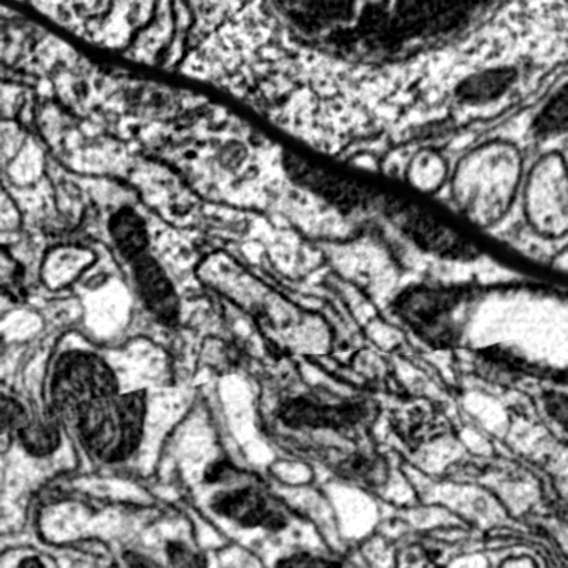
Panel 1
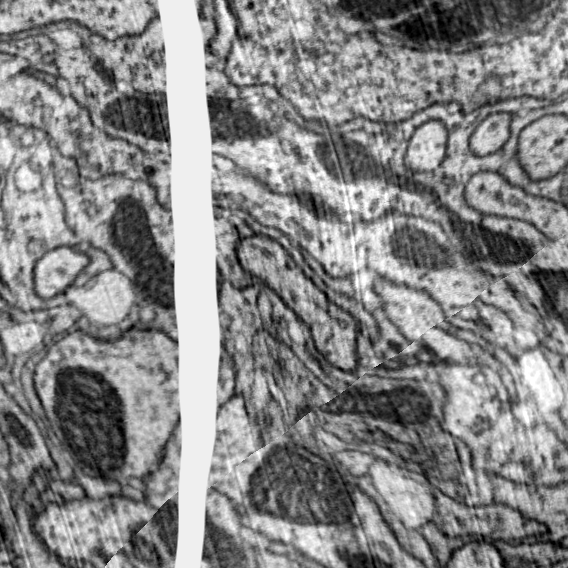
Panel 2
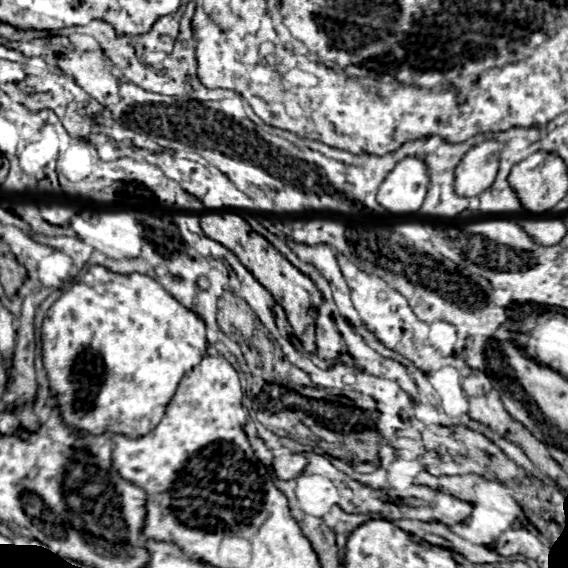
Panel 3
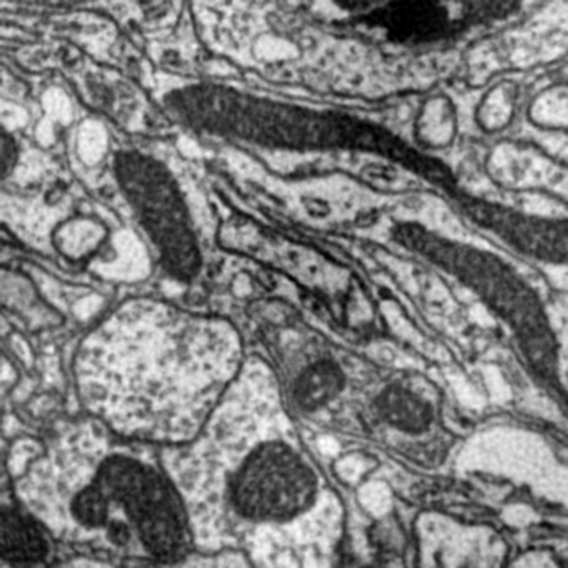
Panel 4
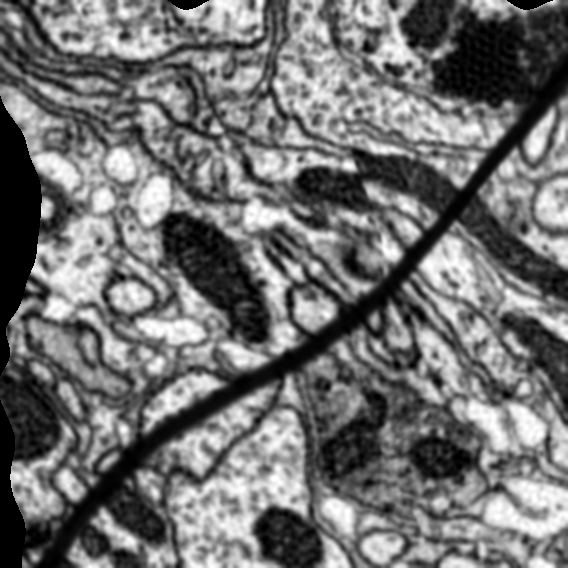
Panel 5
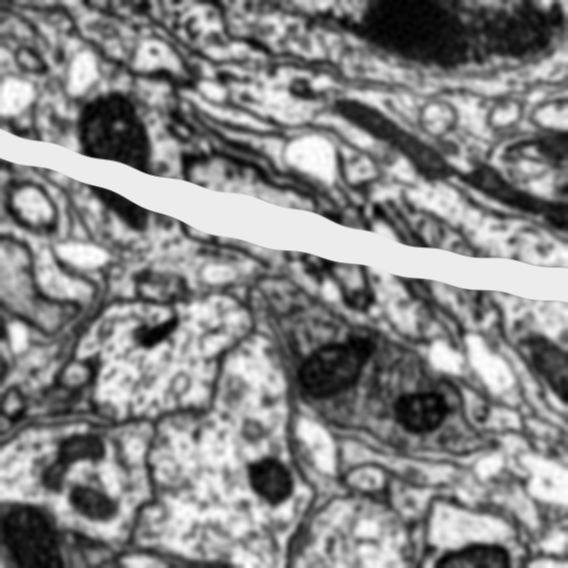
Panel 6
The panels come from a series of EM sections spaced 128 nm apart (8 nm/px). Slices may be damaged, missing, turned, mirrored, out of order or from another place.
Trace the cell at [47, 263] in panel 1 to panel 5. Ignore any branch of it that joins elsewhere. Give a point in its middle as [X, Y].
[130, 296]

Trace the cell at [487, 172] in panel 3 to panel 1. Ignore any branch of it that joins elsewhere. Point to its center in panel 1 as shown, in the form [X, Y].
[425, 173]

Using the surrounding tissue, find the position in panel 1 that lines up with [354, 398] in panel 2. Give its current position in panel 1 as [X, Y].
[318, 401]

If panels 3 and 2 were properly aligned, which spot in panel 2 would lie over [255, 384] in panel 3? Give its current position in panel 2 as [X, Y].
[294, 401]

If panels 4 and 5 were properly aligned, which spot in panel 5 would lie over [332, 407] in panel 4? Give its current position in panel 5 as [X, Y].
[354, 485]

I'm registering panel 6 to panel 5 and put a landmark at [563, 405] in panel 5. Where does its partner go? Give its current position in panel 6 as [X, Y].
[520, 362]

